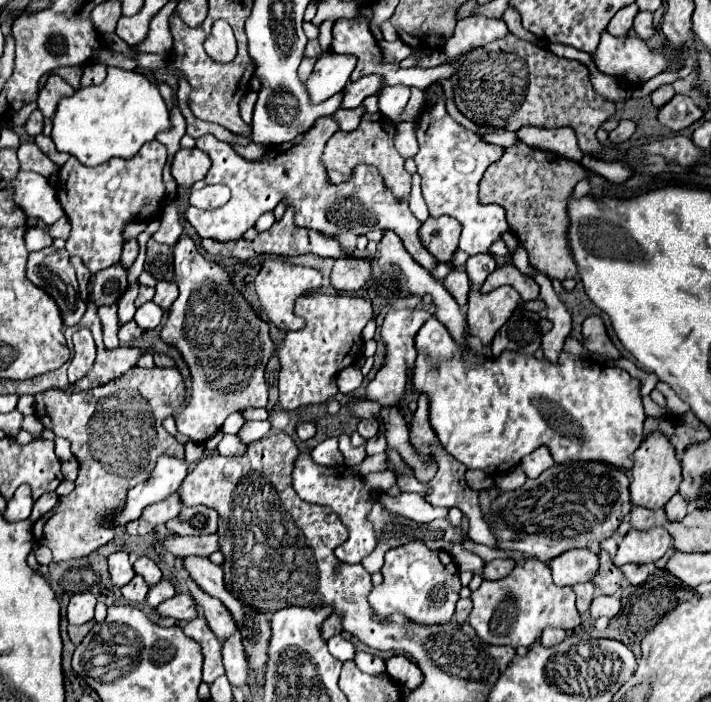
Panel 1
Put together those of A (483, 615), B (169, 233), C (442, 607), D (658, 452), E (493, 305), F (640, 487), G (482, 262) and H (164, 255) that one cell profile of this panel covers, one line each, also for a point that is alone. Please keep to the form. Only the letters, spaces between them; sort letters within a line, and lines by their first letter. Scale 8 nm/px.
A
B
C
D F
E
G
H

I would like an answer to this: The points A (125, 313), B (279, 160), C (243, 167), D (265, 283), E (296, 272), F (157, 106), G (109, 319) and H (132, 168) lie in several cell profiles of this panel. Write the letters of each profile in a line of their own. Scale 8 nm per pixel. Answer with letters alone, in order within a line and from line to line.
A
B C
D E
F
G
H

